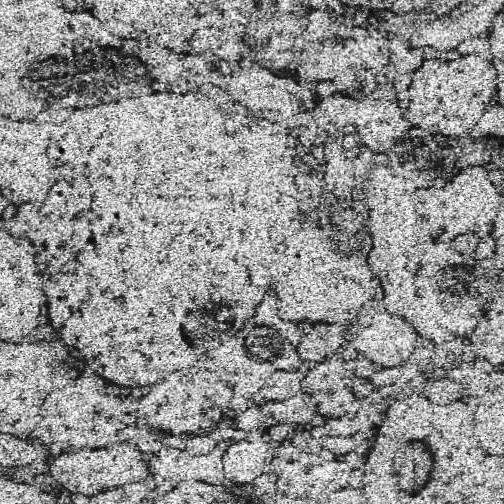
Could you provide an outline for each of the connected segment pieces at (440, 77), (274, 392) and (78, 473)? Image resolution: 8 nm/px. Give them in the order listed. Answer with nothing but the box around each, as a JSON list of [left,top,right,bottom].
[[396,55,497,137],[262,371,298,401],[52,443,146,495]]

